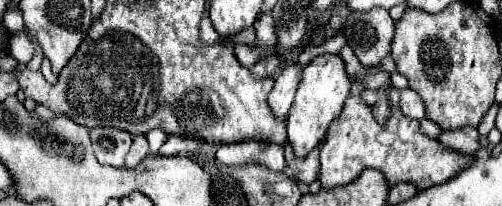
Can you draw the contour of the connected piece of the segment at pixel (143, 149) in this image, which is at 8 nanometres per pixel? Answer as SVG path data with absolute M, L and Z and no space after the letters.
M141 134L141 136L135 136L133 138L133 146L131 146L131 150L129 150L129 154L127 154L127 160L125 160L125 166L127 168L133 168L133 166L137 166L143 158L147 158L149 156L149 144L147 144L147 138Z

